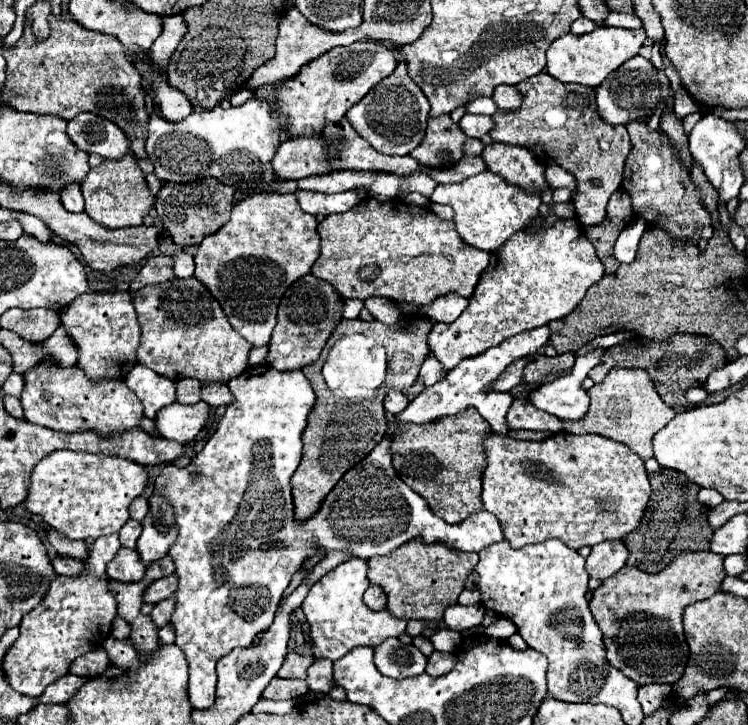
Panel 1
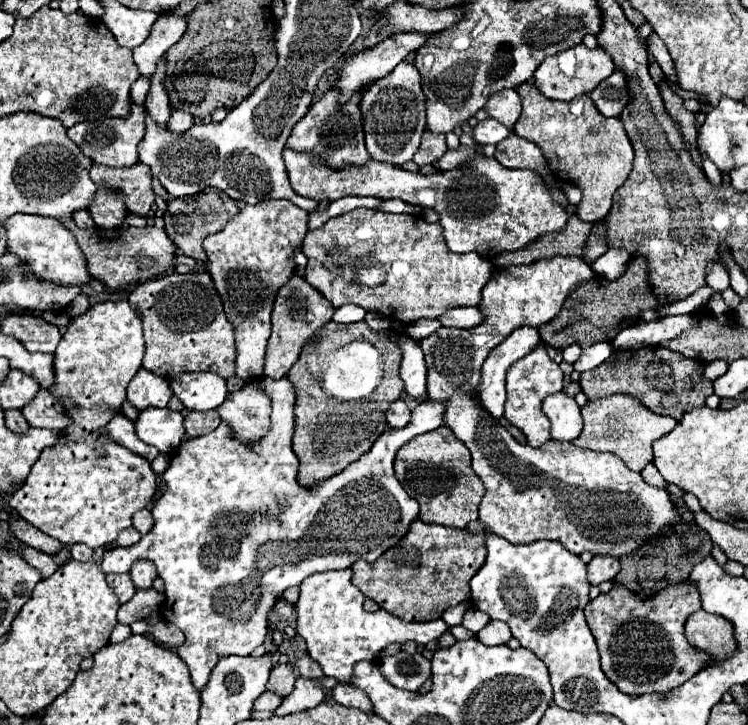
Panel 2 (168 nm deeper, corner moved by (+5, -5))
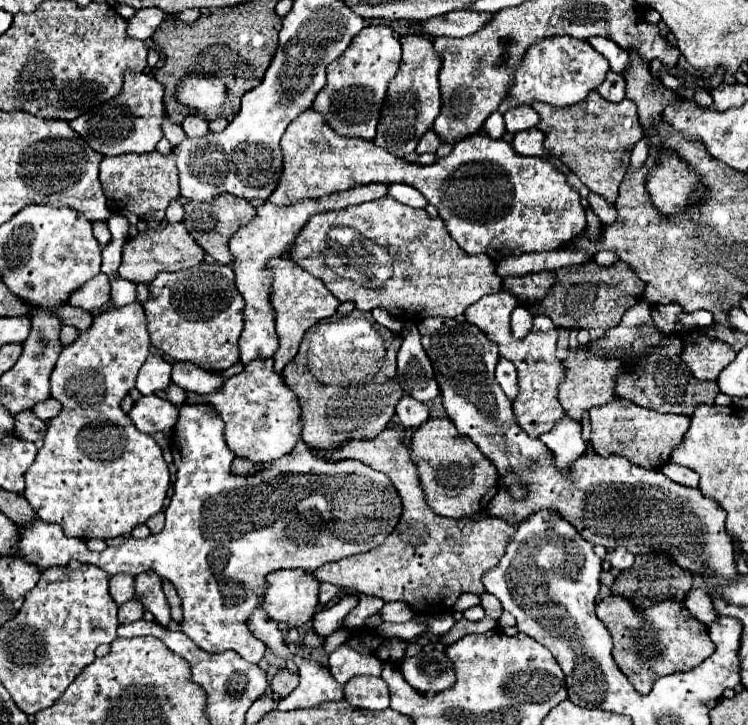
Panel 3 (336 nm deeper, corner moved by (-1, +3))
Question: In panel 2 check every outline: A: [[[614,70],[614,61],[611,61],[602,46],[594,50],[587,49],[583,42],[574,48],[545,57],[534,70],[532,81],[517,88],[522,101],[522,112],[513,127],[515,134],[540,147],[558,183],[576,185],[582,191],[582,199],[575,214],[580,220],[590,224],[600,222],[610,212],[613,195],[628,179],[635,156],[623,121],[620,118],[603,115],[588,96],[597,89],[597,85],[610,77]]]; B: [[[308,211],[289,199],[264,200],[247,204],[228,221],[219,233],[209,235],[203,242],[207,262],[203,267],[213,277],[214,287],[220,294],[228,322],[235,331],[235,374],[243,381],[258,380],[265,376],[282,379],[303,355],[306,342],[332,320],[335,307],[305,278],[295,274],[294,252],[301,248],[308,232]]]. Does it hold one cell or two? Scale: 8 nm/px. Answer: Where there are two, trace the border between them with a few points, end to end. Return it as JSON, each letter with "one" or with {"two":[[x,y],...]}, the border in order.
{"A":{"two":[[532,81],[533,86],[547,99],[569,101],[580,95],[587,95]]},"B":{"two":[[295,274],[277,291],[273,298],[270,313],[270,334],[266,343],[263,375]]}}

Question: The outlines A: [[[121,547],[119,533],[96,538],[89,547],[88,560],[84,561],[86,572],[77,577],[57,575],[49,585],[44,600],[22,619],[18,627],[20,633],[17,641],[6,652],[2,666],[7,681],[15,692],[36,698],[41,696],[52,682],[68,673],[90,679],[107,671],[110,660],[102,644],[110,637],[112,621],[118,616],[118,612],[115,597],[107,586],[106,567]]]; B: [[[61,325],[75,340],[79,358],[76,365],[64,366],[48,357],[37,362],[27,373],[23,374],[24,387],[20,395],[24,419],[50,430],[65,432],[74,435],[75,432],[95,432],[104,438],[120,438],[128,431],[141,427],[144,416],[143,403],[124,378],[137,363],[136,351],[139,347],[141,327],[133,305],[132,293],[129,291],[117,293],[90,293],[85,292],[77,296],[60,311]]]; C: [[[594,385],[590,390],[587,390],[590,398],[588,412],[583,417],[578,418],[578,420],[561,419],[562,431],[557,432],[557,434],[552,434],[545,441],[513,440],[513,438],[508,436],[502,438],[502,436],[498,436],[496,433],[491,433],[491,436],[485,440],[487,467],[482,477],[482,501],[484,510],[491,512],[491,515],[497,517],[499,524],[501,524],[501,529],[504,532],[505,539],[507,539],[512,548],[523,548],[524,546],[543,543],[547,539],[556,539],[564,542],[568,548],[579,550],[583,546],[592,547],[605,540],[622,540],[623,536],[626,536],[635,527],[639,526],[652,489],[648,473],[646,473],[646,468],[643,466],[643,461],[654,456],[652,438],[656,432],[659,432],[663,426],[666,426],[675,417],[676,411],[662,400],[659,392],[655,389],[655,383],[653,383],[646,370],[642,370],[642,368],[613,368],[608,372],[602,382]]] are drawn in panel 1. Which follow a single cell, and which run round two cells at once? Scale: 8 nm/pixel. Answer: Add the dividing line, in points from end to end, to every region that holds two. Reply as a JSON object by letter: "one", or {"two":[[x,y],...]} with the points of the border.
{"A":{"two":[[101,647],[90,649],[77,657],[70,664],[68,672]]},"B":{"two":[[75,365],[89,377],[96,380],[107,377],[123,379]]},"C":{"two":[[562,431],[576,434],[596,433],[614,441],[621,441],[643,459]]}}

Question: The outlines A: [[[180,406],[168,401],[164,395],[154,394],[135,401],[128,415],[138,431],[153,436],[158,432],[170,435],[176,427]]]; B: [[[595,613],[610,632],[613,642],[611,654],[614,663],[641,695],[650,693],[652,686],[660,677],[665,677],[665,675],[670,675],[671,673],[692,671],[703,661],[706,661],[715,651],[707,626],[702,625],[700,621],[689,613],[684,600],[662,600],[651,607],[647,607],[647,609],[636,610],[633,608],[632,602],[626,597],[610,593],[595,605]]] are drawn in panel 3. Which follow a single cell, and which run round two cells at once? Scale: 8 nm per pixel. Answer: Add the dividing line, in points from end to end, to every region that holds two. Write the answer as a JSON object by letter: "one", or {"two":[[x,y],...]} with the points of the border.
{"A":"one","B":"one"}

